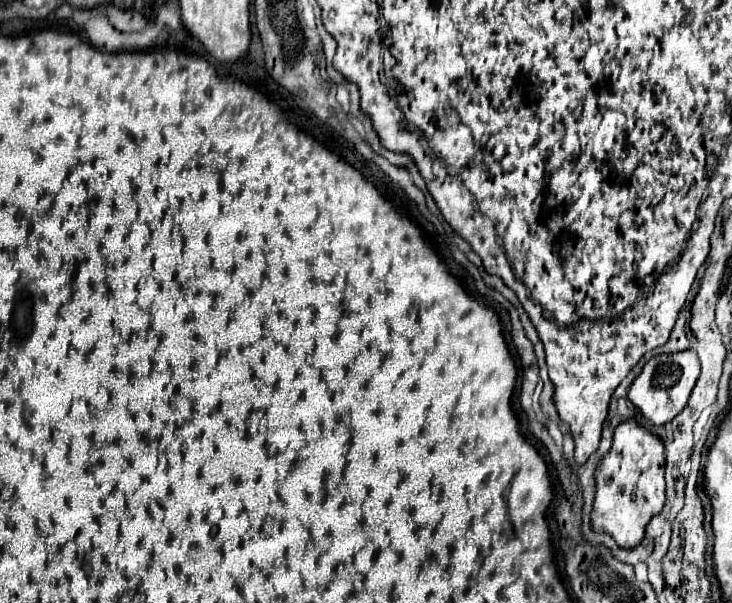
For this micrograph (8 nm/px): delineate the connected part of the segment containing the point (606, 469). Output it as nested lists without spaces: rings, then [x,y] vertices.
[[[634,418],[616,426],[616,438],[610,452],[600,460],[594,480],[594,504],[590,524],[594,530],[610,534],[620,548],[634,548],[640,544],[646,524],[664,506],[664,444],[648,428],[642,428]]]

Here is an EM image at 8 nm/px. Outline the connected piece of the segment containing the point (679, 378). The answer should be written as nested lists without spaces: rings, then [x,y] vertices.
[[[684,350],[676,354],[658,354],[644,364],[642,372],[638,374],[638,378],[632,382],[628,390],[628,398],[634,402],[634,406],[640,408],[646,420],[660,426],[670,422],[676,414],[684,410],[698,376],[700,376],[698,354],[694,354],[692,350]]]

